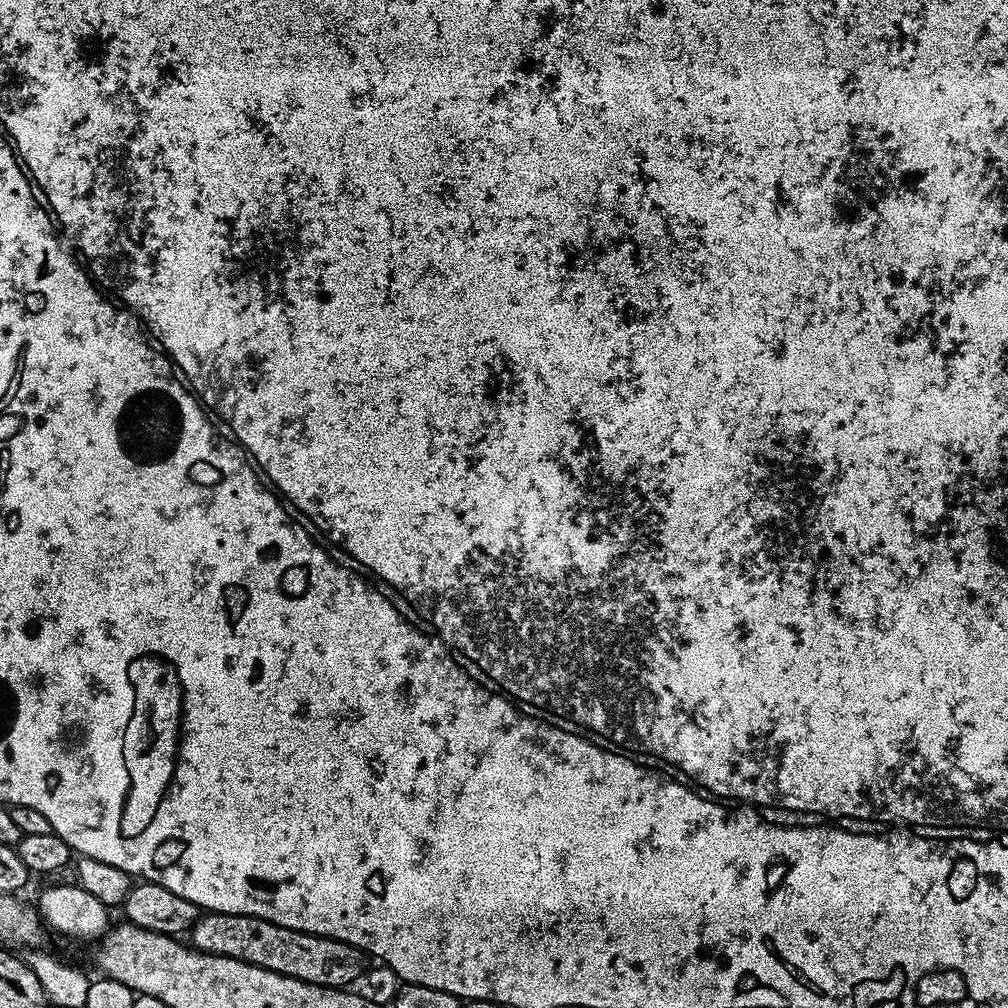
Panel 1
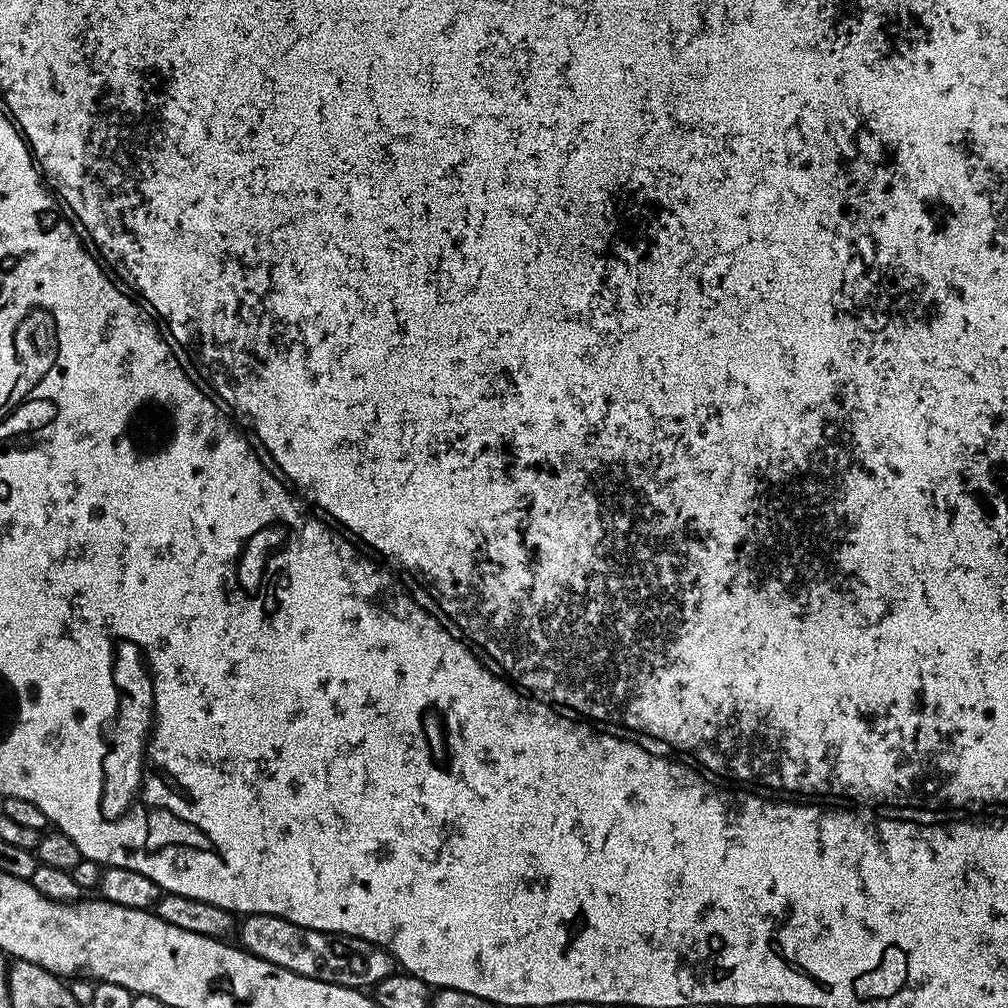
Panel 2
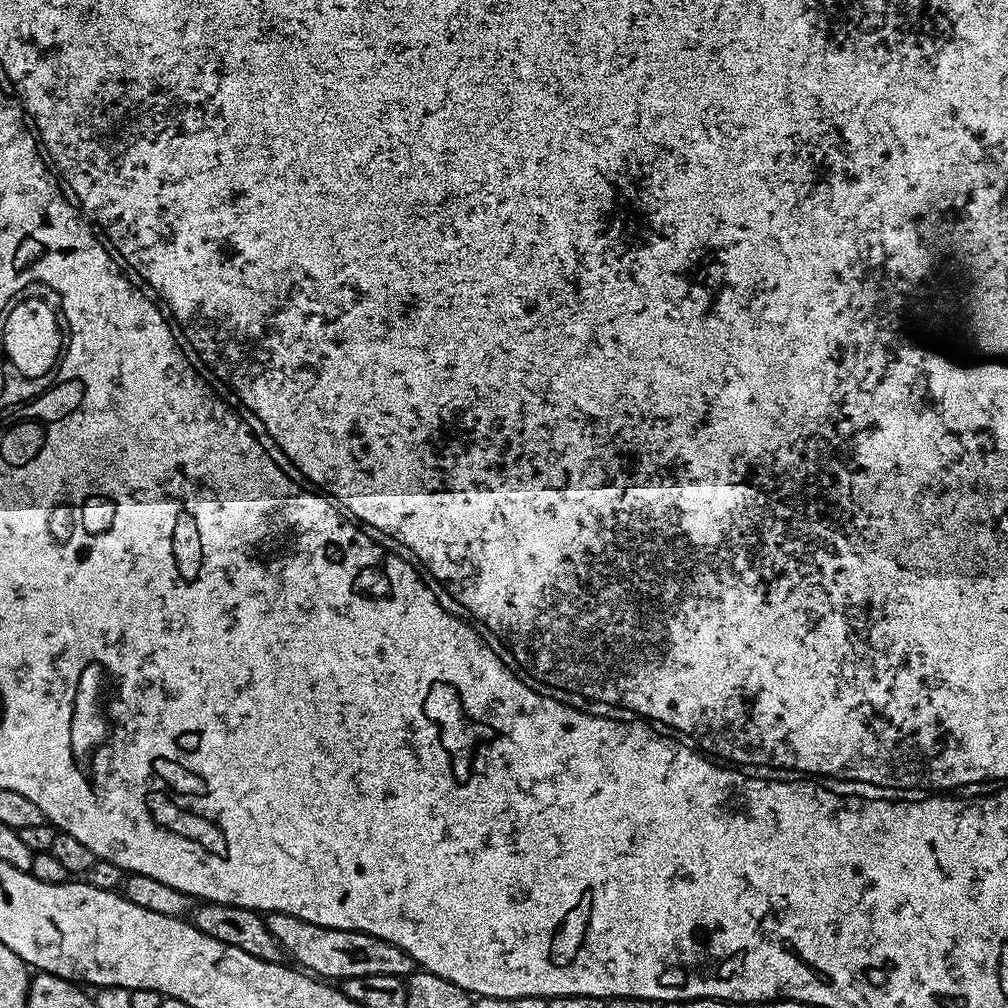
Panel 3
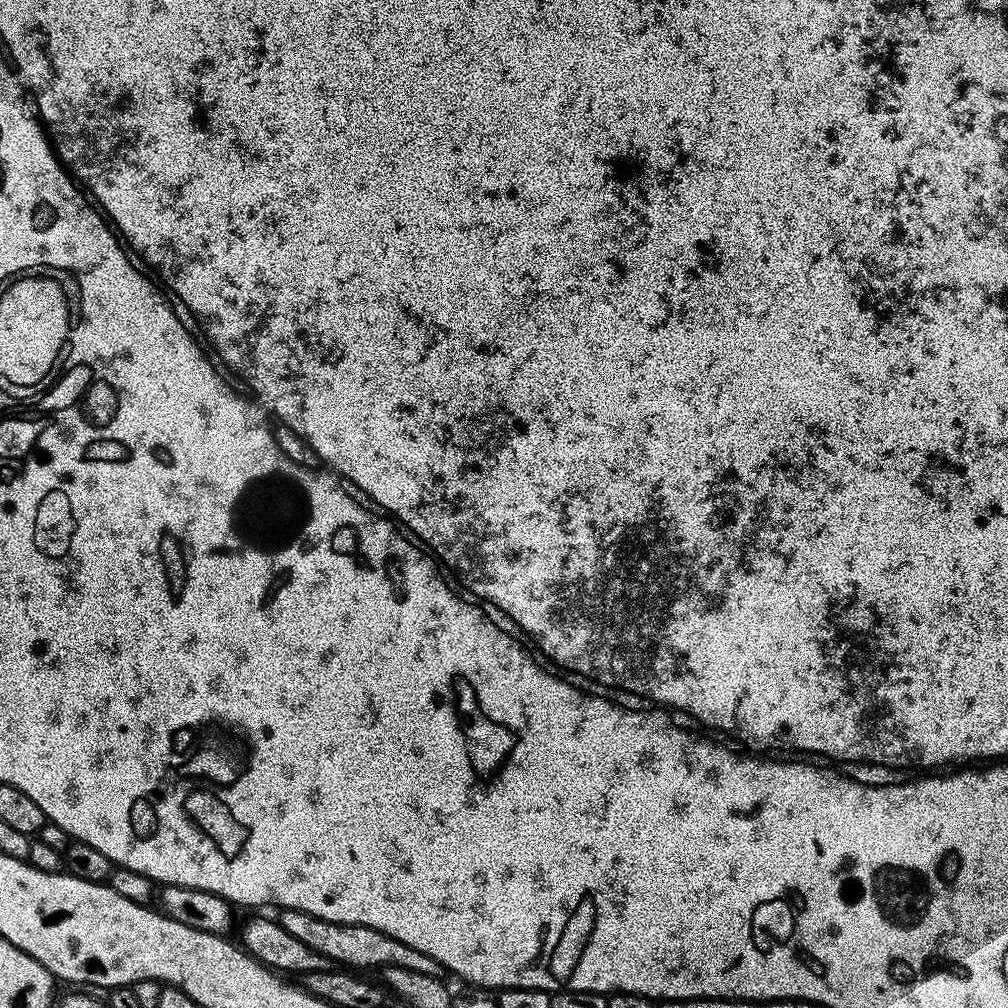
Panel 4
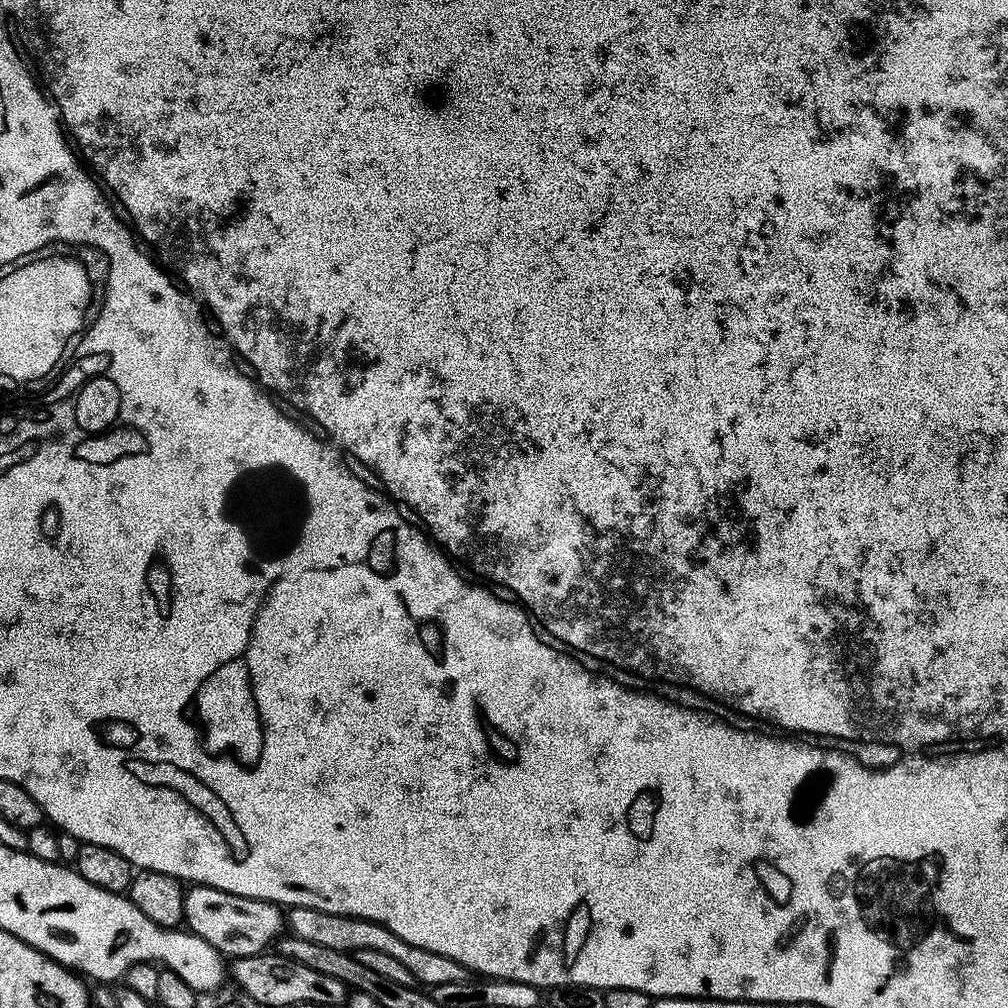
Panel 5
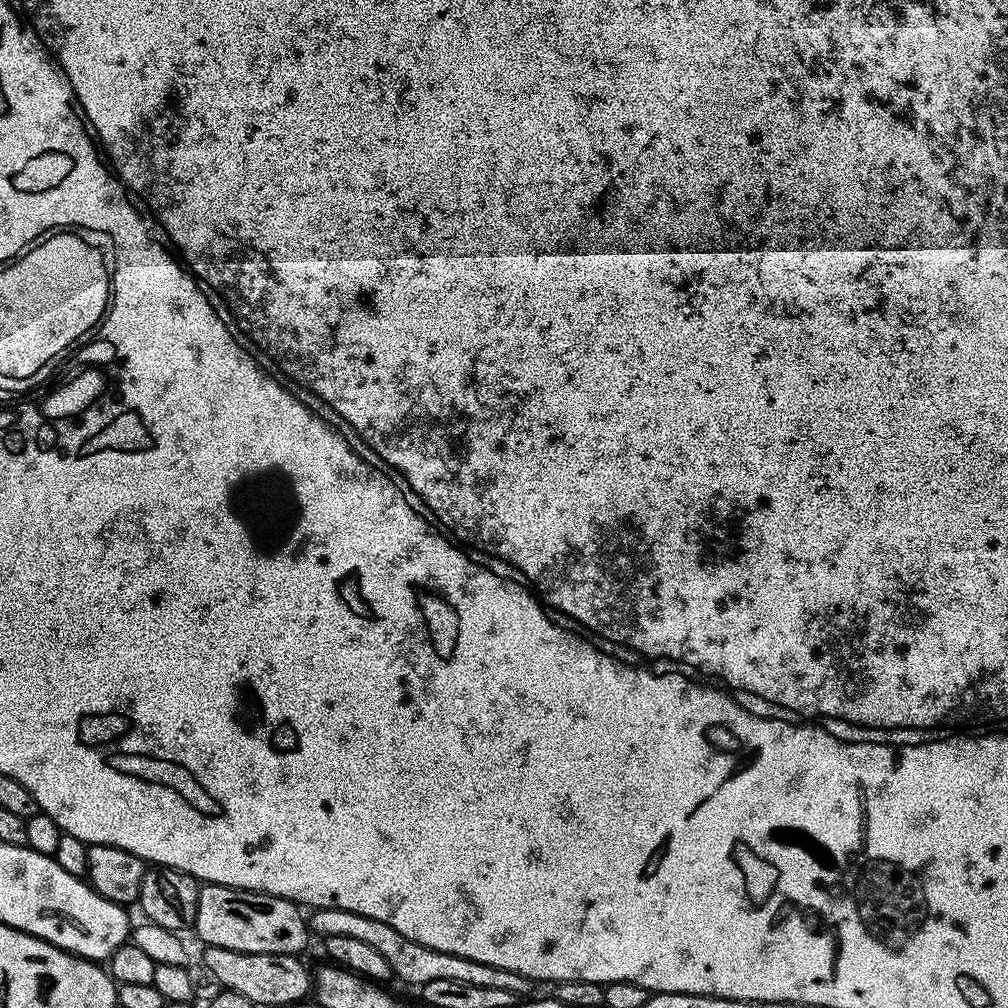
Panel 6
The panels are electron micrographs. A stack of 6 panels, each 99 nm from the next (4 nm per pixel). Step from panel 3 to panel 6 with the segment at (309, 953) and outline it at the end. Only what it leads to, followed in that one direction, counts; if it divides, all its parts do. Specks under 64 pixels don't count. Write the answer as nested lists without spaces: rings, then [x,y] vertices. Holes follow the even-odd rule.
[[[317,908],[307,917],[308,927],[317,937],[341,936],[342,938],[358,938],[374,946],[374,950],[382,953],[382,958],[390,962],[393,977],[398,981],[419,986],[426,982],[438,982],[438,978],[446,978],[446,982],[470,982],[470,986],[489,988],[490,990],[510,990],[517,994],[528,992],[534,988],[533,981],[522,974],[514,974],[514,970],[502,970],[498,966],[486,966],[486,962],[474,962],[470,958],[458,958],[458,954],[446,954],[442,950],[430,950],[430,946],[422,946],[422,942],[410,942],[394,926],[386,926],[386,922],[378,922],[378,918],[366,918],[362,914],[354,914],[350,910],[337,908]]]

